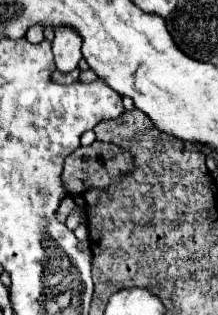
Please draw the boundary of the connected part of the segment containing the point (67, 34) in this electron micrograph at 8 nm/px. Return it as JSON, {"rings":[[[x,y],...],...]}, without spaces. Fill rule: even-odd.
{"rings":[[[58,27],[54,31],[54,41],[52,41],[52,51],[54,51],[54,61],[56,69],[62,73],[68,73],[78,67],[78,61],[82,59],[82,39],[76,35],[74,27]]]}

